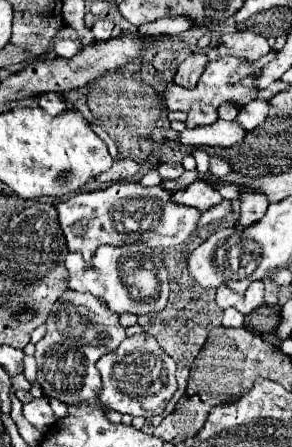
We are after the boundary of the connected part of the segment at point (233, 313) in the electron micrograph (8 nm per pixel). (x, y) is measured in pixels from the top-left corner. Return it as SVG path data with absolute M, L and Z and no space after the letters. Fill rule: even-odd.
M226 308L226 310L224 310L224 320L222 320L222 326L228 326L228 328L238 328L238 326L244 326L244 316L242 316L236 308Z

